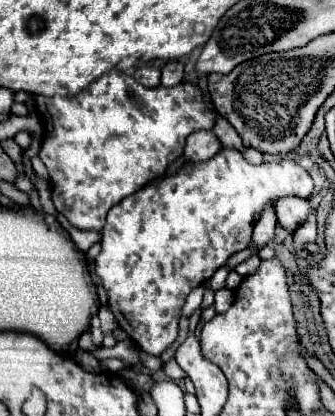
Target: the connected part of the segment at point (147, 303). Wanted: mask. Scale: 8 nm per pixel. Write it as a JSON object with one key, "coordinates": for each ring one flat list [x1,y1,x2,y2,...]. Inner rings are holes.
{"coordinates":[[223,148,211,160,185,164,175,176,163,178,121,200,107,214,101,232,101,252,95,258,95,272,109,294,109,308,117,324,141,346,141,350,159,356,177,338,179,314,187,294,209,280,231,254,249,246,253,226,263,208,283,196,309,198,311,194,313,180,297,162,279,160,253,166,243,160,239,150]]}

